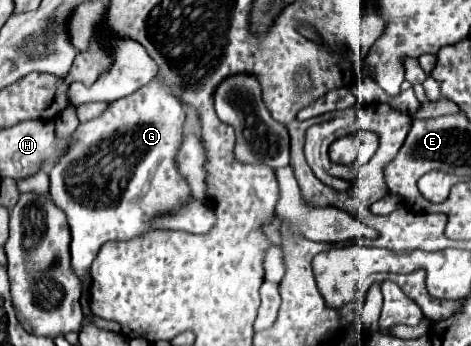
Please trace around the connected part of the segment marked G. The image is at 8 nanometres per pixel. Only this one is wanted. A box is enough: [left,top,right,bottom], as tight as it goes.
[51,79,191,277]

